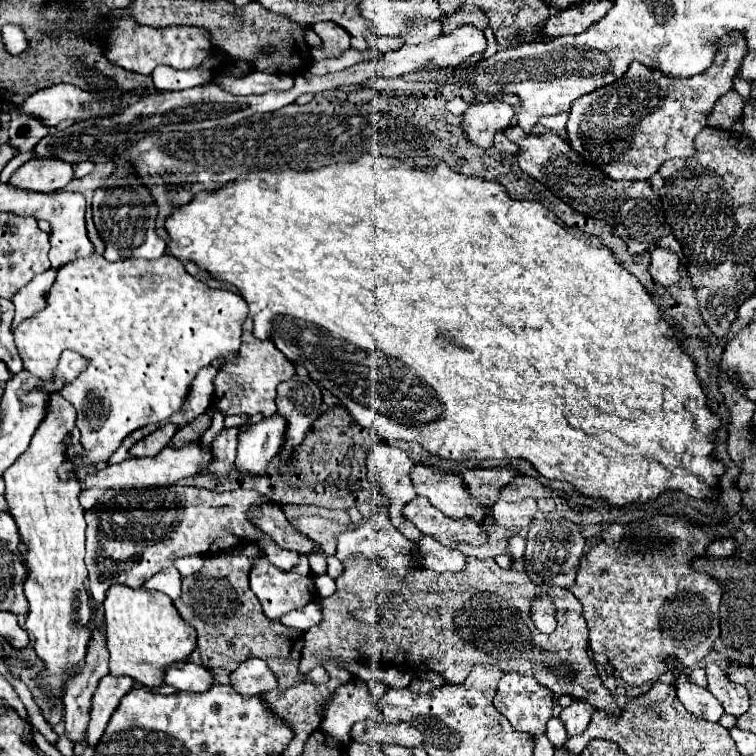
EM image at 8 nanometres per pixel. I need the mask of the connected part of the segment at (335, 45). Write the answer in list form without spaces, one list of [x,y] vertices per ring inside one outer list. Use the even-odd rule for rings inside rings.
[[[316,22],[312,24],[312,30],[322,38],[324,48],[312,50],[314,60],[324,60],[324,58],[338,58],[344,48],[350,46],[350,36],[344,32],[338,24],[332,22]]]

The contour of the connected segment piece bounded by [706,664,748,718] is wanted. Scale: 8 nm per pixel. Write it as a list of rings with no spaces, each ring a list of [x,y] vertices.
[[[716,664],[706,666],[706,674],[708,674],[708,690],[722,702],[724,710],[736,718],[742,716],[748,710],[746,688],[730,682],[726,672]]]

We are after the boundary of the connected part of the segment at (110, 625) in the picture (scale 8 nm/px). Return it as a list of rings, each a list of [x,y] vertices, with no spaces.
[[[116,586],[112,592],[108,592],[104,610],[110,650],[110,674],[114,676],[130,676],[146,688],[158,688],[164,684],[168,666],[186,662],[196,648],[196,630],[180,620],[180,614],[176,608],[172,608],[172,600],[160,592]]]

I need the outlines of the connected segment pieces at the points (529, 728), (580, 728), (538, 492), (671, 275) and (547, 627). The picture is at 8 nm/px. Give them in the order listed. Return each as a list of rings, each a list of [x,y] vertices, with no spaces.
[[[504,674],[498,682],[498,692],[494,698],[494,708],[508,718],[514,730],[526,732],[530,736],[540,736],[544,734],[546,722],[552,718],[552,708],[554,708],[554,696],[548,692],[542,684],[538,684],[532,678],[520,676],[520,674]]]
[[[574,700],[574,704],[570,704],[568,708],[562,710],[560,720],[566,728],[568,736],[576,736],[582,734],[590,722],[590,716],[594,714],[594,708],[588,708],[588,704],[580,704],[578,700]]]
[[[516,476],[506,488],[504,492],[500,492],[500,498],[506,502],[518,502],[524,498],[550,498],[552,488],[542,486],[538,480],[528,478],[528,476]]]
[[[658,246],[650,256],[652,256],[650,274],[658,284],[672,286],[672,284],[676,284],[680,280],[680,272],[678,272],[680,260],[672,250]]]
[[[536,597],[532,601],[531,618],[540,632],[550,634],[556,629],[555,608],[550,598]]]

